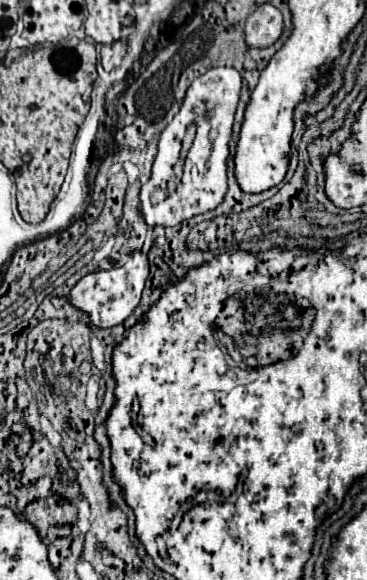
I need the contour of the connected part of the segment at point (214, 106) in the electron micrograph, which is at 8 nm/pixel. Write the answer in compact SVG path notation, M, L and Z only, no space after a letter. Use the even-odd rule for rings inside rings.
M209 68L193 80L181 110L159 138L153 172L141 188L141 214L149 226L177 226L197 214L215 210L227 194L227 158L239 104L239 72ZM183 142L191 146L185 148Z

